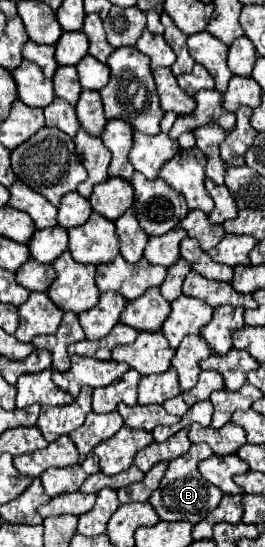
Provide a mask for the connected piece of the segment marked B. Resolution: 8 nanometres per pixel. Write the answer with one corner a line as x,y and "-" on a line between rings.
192,444
192,448
184,456
178,456
176,460
170,462
160,488
148,500
154,506
160,520
166,520
166,522
188,520
192,524
198,524
208,516
208,512
212,512
218,506
218,502
224,494
216,486
208,484
198,472
198,462
202,462
210,456
212,456
212,450
208,448
208,444

